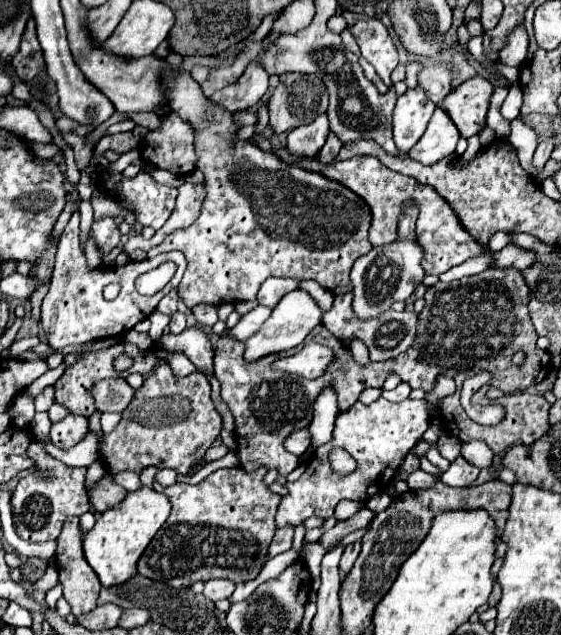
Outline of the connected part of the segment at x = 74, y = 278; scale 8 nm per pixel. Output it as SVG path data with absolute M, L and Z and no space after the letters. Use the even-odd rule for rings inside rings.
M79 211L73 213L71 221L67 223L61 239L59 239L59 249L57 249L57 259L55 259L55 269L53 269L53 279L51 279L51 289L43 299L41 305L41 325L45 331L45 339L53 349L61 349L65 345L73 343L87 343L87 341L99 341L99 339L109 339L117 337L121 333L131 331L139 321L147 319L157 303L161 301L163 295L167 295L173 287L179 285L183 271L187 267L187 261L181 251L171 251L157 255L153 259L143 259L143 261L129 261L123 267L95 267L89 269L85 253L81 251L81 241L79 241ZM165 261L173 261L177 265L177 273L165 285L159 293L153 297L143 297L135 289L135 279L143 275L145 271L151 271L159 267ZM109 283L119 283L121 293L113 301L103 299L103 287Z

